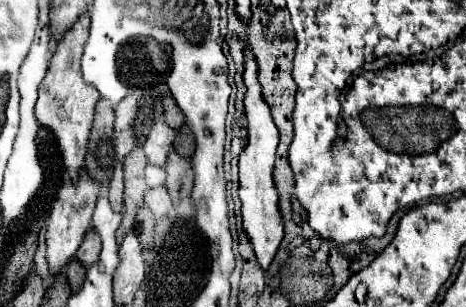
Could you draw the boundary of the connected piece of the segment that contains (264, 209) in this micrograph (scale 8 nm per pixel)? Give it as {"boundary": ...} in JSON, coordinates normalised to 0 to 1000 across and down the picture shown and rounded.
{"boundary":[[[534,153],[521,160],[526,179],[526,322],[521,322],[521,362],[530,381],[530,472],[521,479],[513,505],[513,648],[517,648],[517,713],[521,713],[521,752],[530,759],[530,779],[547,818],[552,857],[564,883],[573,883],[577,857],[586,850],[603,785],[607,785],[607,707],[599,687],[599,622],[586,596],[586,531],[590,531],[590,485],[599,472],[599,427],[586,401],[577,342],[569,336],[560,309],[560,277],[552,257],[556,212],[539,173]]]}

